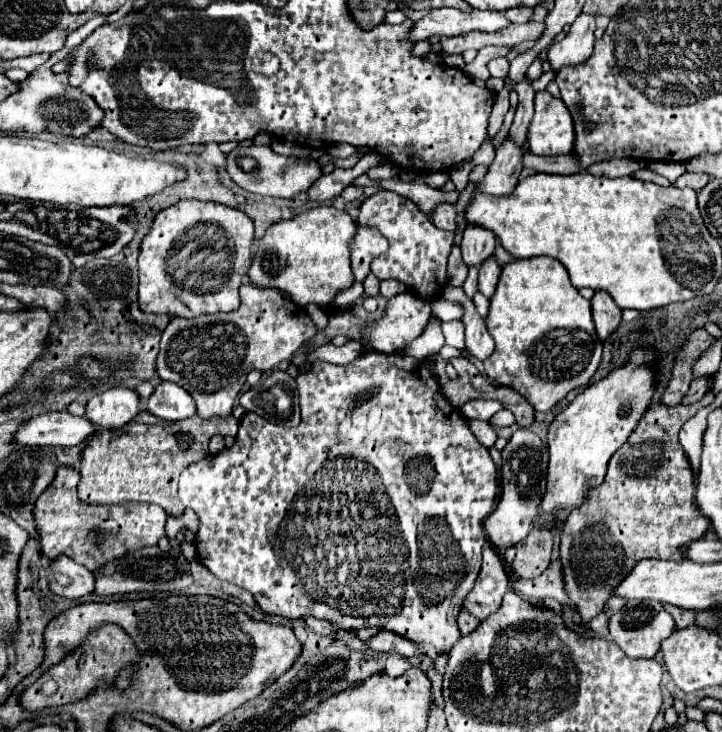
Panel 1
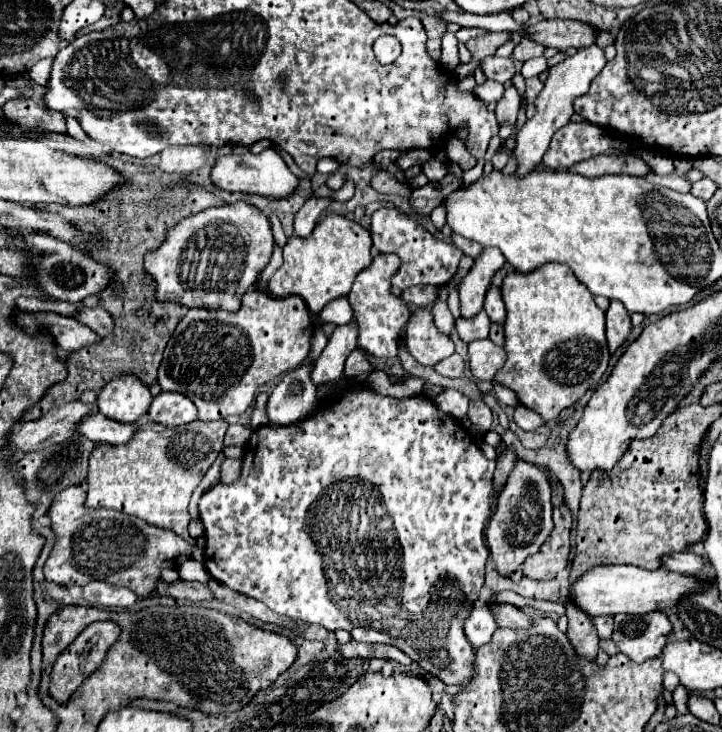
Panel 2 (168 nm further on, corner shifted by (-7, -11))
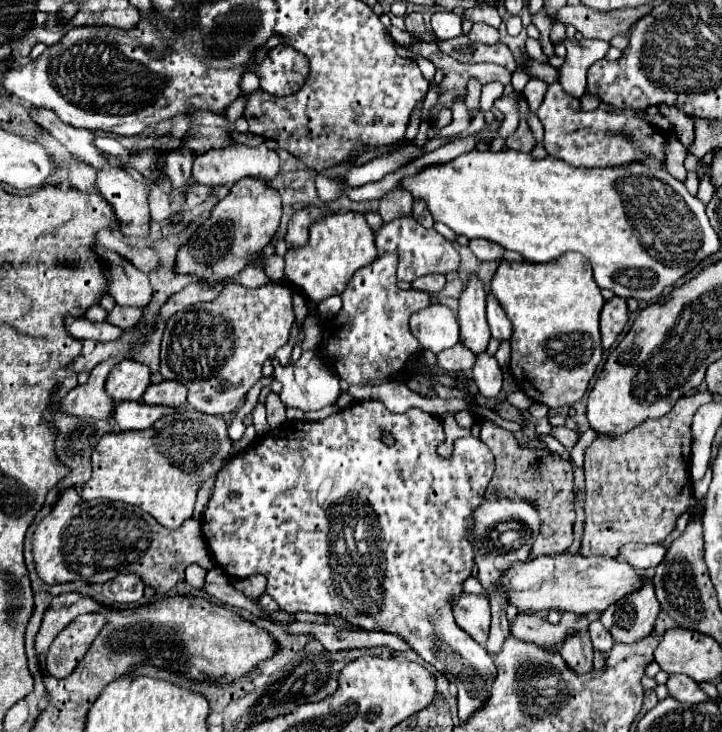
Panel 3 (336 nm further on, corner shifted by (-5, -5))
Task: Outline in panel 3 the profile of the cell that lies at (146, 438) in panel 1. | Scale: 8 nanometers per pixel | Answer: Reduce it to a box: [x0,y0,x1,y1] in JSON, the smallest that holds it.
[83,407,231,529]

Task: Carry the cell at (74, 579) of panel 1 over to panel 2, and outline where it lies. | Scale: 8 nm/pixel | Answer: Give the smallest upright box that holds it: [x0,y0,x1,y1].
[83,583,137,607]

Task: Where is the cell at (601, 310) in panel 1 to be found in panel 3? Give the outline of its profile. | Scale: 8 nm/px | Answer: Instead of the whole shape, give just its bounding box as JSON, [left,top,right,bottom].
[601,297,629,349]

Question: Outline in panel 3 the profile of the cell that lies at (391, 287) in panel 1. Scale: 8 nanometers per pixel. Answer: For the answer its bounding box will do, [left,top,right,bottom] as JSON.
[413,275,445,293]

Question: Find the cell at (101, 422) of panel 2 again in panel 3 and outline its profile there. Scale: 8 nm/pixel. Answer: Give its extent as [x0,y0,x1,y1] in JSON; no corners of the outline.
[113,401,171,431]

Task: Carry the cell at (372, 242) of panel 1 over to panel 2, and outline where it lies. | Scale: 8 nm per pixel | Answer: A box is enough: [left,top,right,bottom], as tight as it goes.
[347,255,411,359]

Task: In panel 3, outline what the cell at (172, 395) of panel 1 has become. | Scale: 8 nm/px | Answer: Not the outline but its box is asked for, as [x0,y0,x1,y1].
[143,381,187,409]

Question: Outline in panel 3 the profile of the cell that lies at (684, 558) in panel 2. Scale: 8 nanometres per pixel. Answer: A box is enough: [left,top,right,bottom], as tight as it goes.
[619,543,667,571]

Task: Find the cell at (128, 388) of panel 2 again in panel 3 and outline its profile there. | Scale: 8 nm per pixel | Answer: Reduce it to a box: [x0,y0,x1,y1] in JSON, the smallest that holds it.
[105,359,151,403]

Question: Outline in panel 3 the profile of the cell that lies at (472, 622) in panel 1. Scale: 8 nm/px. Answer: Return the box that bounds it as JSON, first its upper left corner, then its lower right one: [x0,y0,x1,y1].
[453,593,489,645]

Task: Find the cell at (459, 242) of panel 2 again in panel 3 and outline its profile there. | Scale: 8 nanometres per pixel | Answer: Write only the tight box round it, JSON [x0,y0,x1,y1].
[469,239,503,261]

